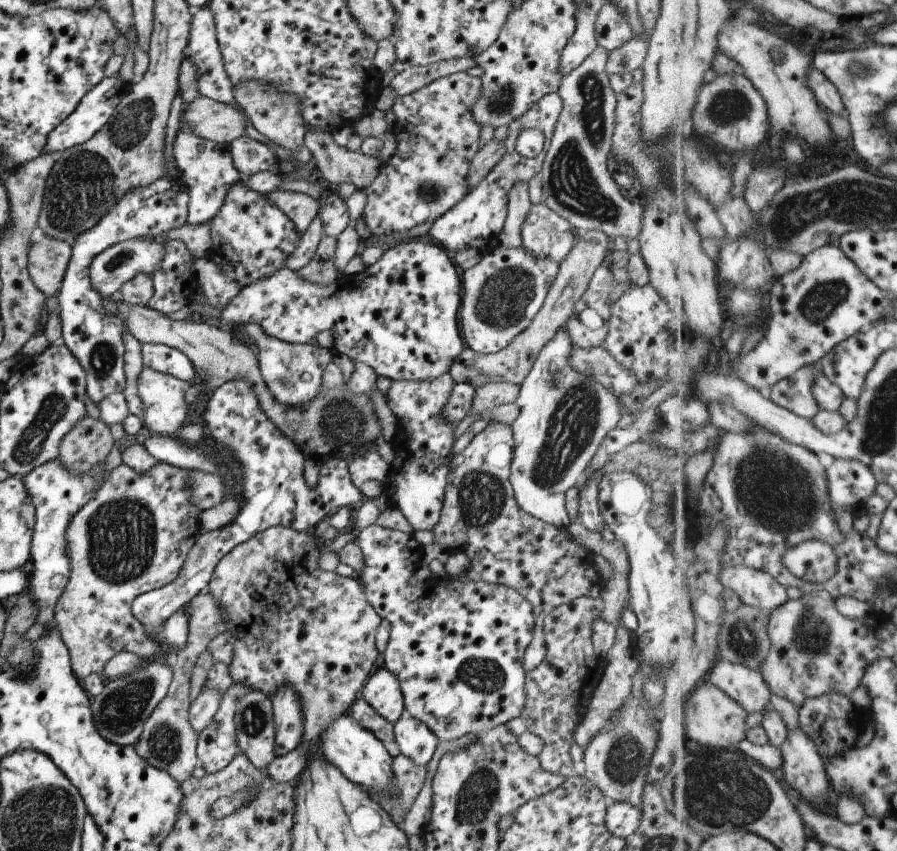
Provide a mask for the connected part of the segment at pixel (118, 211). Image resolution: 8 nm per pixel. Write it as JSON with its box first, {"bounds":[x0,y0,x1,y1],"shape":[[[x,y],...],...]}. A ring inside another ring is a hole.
{"bounds":[55,177,187,405],"shape":[[[159,177],[149,186],[133,188],[123,194],[123,198],[119,198],[115,206],[111,206],[111,210],[95,226],[81,232],[71,245],[69,264],[55,295],[61,318],[61,339],[65,348],[83,368],[85,395],[95,405],[107,394],[121,393],[125,387],[123,323],[115,314],[111,316],[103,310],[104,298],[91,288],[93,284],[89,282],[89,264],[99,252],[110,245],[131,238],[161,240],[169,230],[183,227],[187,222],[187,214],[187,186],[179,177]]]}

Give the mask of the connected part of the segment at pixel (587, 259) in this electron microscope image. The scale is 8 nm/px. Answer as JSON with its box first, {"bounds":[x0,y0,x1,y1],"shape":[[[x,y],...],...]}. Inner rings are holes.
{"bounds":[448,229,611,389],"shape":[[[592,229],[581,232],[577,238],[577,244],[567,252],[565,258],[558,264],[556,276],[553,278],[547,295],[529,325],[519,332],[509,344],[495,353],[480,354],[468,347],[463,348],[448,371],[453,383],[468,383],[473,386],[473,389],[491,382],[521,385],[529,368],[535,362],[539,350],[572,316],[574,306],[582,299],[584,291],[589,287],[591,276],[605,258],[605,251],[610,247],[611,241],[611,238],[603,234],[601,230]]]}

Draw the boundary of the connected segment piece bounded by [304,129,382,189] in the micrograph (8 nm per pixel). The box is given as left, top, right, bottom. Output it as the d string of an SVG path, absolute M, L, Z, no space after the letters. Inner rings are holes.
M307 129L304 146L309 149L312 160L316 162L316 169L321 174L320 181L327 184L329 188L336 188L340 183L351 183L357 189L363 189L377 176L377 168L382 164L379 158L371 158L360 152L353 152L346 147L338 146L337 140L323 130Z

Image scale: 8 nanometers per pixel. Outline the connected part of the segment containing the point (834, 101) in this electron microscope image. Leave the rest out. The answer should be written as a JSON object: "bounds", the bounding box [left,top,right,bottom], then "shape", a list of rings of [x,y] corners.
{"bounds":[808,67,847,117],"shape":[[[817,67],[811,68],[808,82],[823,108],[842,117],[847,117],[846,104],[839,89],[822,70]]]}

